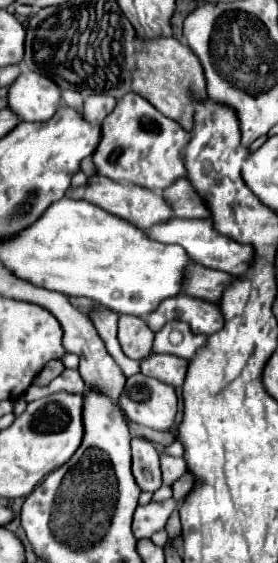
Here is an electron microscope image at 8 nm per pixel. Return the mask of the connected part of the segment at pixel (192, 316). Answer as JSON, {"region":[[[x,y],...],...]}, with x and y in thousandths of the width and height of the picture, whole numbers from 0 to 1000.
{"region":[[[665,520],[622,531],[594,531],[594,538],[579,538],[579,545],[550,552],[550,560],[522,563],[522,570],[536,574],[536,581],[550,581],[550,588],[572,588],[615,567],[658,567],[687,577],[701,591],[737,591],[737,595],[766,595],[802,581],[795,549],[773,538],[694,531]]]}

